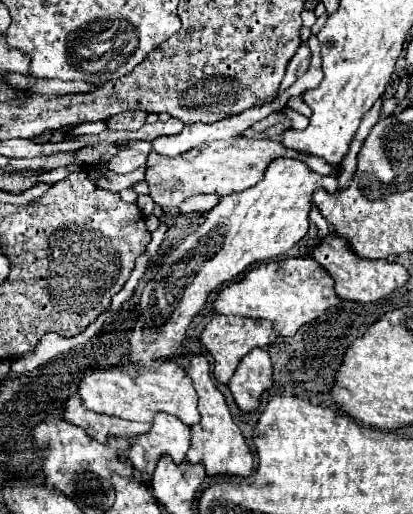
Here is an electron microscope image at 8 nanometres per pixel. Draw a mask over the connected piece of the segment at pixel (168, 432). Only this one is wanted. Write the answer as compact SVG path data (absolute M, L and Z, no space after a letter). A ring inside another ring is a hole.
M156 414L152 422L152 430L140 434L130 450L126 450L128 460L136 466L138 472L152 476L154 466L162 456L170 456L174 464L182 464L186 460L186 452L190 448L190 426L178 420L172 414Z

